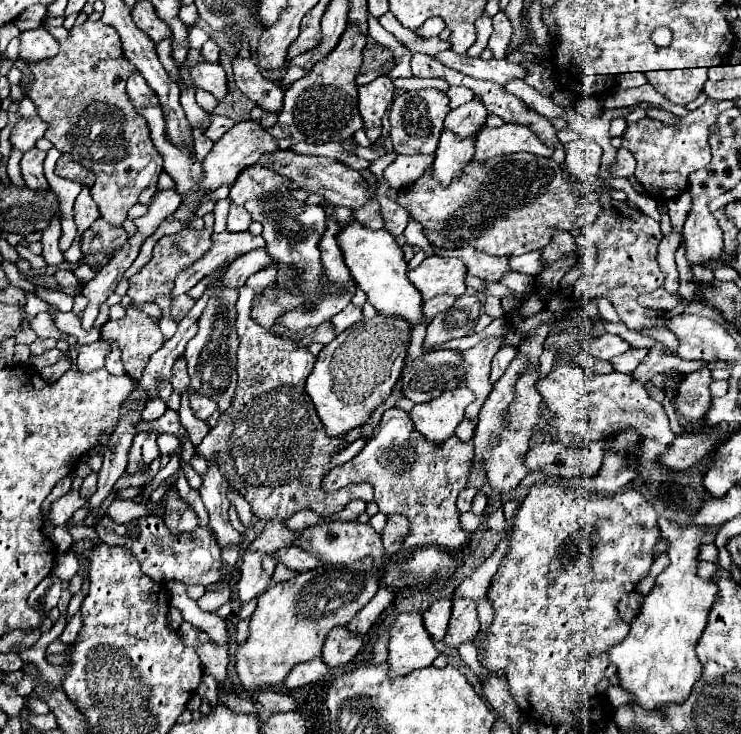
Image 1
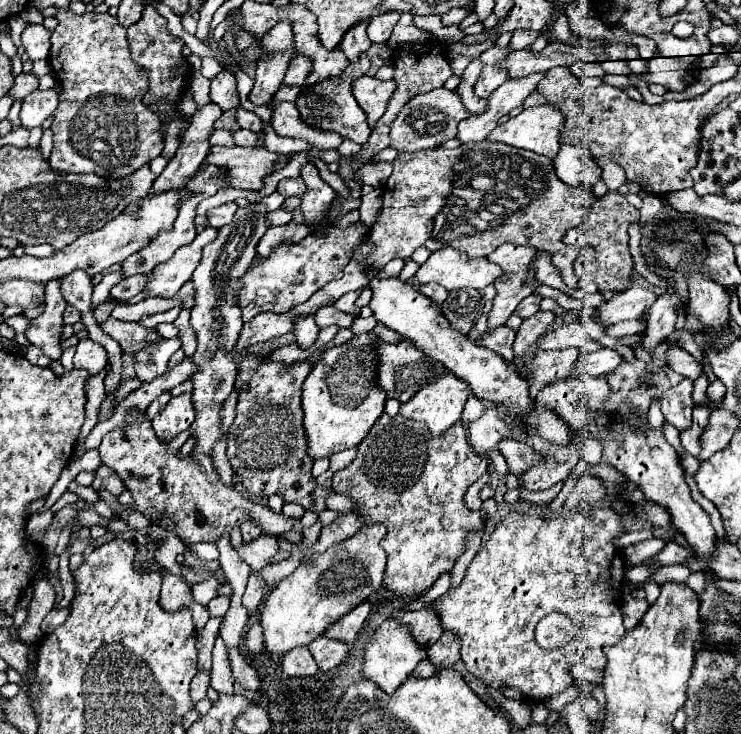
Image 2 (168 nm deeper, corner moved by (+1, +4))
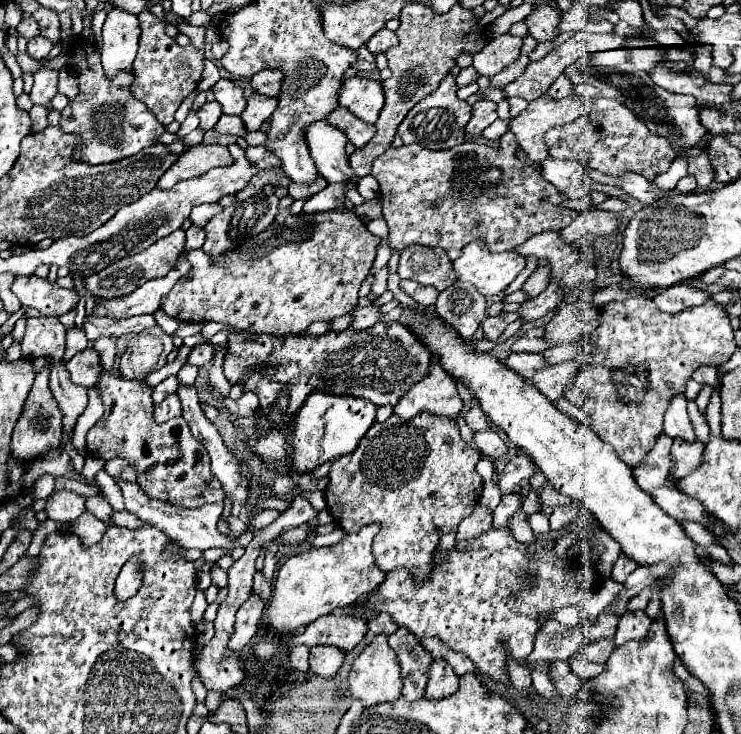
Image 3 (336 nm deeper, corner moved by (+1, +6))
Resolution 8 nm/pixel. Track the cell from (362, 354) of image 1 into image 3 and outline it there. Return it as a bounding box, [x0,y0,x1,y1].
[290,393,376,473]

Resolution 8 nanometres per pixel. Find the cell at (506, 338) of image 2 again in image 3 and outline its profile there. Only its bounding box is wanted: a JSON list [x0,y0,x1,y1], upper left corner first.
[482,313,520,341]

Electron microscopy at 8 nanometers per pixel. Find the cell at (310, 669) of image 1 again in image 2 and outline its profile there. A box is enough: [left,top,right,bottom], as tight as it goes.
[282,647,318,677]

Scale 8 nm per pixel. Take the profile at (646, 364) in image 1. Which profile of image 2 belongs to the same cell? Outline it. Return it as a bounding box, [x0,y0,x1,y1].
[642,295,684,351]

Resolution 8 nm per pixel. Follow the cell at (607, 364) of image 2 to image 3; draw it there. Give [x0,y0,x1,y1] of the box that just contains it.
[532,361,576,401]

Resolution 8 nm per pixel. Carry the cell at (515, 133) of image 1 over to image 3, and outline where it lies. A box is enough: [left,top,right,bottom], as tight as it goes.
[510,95,594,163]

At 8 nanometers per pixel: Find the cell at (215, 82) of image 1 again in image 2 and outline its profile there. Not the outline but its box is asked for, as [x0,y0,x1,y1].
[210,69,240,111]

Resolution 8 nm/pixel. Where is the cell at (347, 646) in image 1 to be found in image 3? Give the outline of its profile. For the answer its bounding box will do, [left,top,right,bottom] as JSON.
[310,647,344,679]

